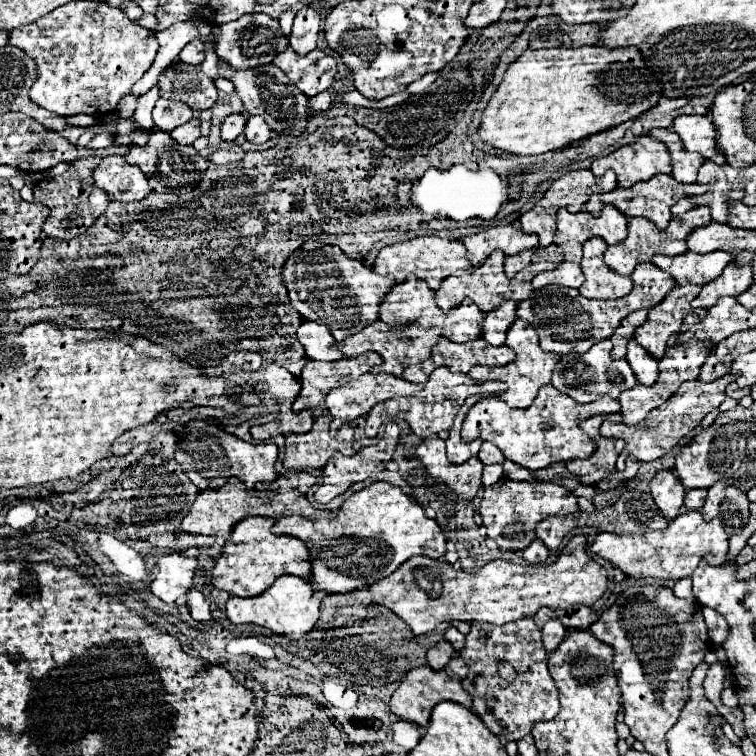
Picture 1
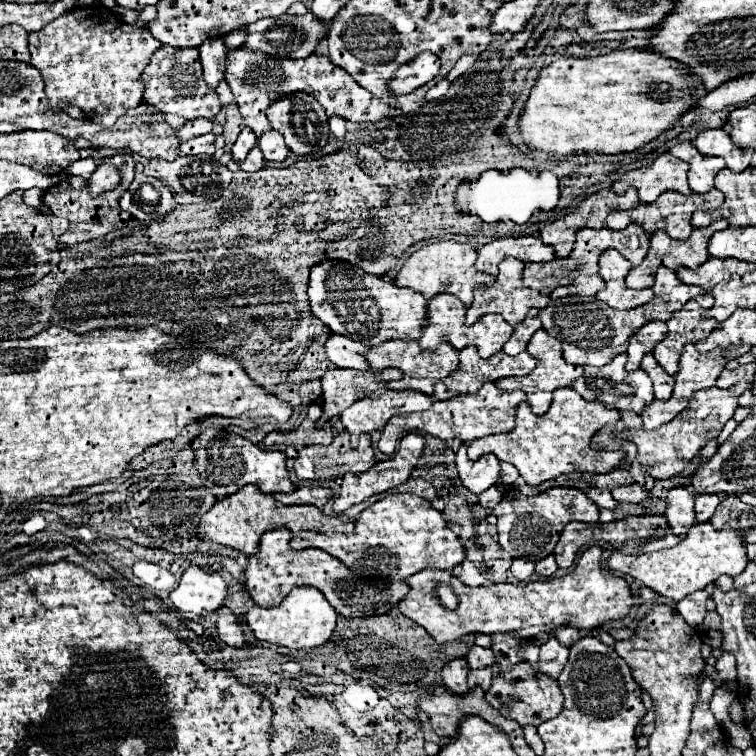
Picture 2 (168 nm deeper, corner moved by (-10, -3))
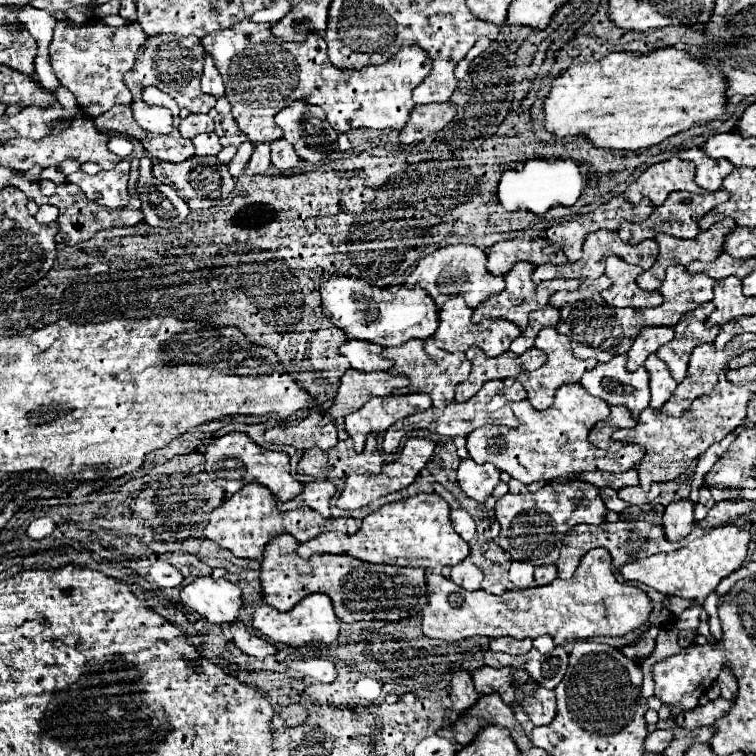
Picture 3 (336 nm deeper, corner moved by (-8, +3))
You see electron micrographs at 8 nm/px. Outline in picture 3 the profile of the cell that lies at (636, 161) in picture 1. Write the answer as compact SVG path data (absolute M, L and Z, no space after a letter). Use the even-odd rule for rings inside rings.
M673 156L671 160L657 162L649 166L631 186L625 190L625 198L629 202L641 202L641 198L649 198L655 206L663 204L669 192L687 190L687 192L703 192L693 180L693 162L681 160Z

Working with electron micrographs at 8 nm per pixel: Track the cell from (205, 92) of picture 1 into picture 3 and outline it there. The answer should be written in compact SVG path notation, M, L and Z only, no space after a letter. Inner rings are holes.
M153 36L141 46L133 70L125 74L125 84L133 94L133 102L141 100L141 90L155 86L169 94L181 108L189 112L209 112L215 106L215 98L201 92L201 72L203 72L203 46L197 36L177 38L177 36Z

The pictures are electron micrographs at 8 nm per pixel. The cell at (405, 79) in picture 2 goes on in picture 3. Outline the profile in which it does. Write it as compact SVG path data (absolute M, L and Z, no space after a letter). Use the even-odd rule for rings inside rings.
M245 18L233 28L211 32L201 40L225 80L225 96L233 106L231 114L251 142L281 138L281 128L277 128L273 116L295 100L321 106L337 132L351 128L401 130L407 124L415 106L411 92L431 72L433 60L425 50L407 46L379 68L341 70L329 62L323 38L309 36L305 44L289 44L271 36L269 28L271 24L255 24Z

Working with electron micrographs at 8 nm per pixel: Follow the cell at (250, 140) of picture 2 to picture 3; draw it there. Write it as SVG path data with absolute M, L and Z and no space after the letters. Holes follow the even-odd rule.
M245 140L243 144L239 144L239 148L237 148L237 154L235 154L235 158L231 160L231 164L229 164L229 172L231 172L231 176L241 176L243 174L243 168L247 166L247 162L249 162L249 156L251 156L251 152L253 152L253 148L255 148L255 144L253 142L249 142L249 140Z

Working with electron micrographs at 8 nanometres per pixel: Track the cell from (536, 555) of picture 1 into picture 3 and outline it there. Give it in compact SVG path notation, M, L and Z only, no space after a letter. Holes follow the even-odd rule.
M545 564L535 568L535 584L549 584L557 578L557 568L555 564Z

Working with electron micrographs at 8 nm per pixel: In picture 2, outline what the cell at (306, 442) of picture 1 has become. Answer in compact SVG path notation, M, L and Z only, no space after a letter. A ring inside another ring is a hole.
M341 432L329 446L307 446L295 460L295 474L299 480L329 480L347 472L365 472L375 464L371 438L367 450L353 450L349 434Z

